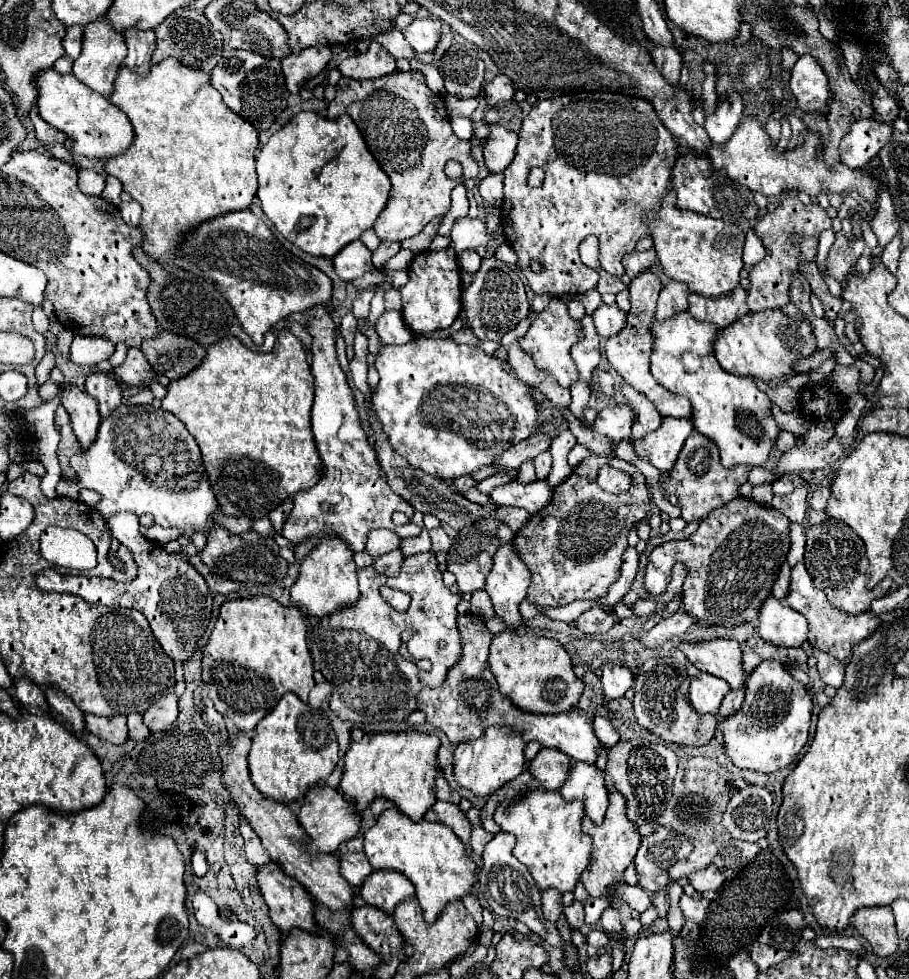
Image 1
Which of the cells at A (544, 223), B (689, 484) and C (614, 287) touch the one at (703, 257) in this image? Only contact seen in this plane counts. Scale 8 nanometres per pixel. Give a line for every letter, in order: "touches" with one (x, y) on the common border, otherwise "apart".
A: touches (655, 212)
B: apart
C: apart

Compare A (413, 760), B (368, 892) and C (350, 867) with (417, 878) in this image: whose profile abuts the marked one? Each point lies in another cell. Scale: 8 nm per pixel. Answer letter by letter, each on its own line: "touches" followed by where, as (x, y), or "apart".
A: touches (406, 814)
B: touches (401, 873)
C: touches (368, 860)

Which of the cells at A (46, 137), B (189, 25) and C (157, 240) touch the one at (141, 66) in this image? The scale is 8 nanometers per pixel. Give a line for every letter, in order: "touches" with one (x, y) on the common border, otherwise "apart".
A: apart
B: touches (155, 47)
C: touches (137, 73)

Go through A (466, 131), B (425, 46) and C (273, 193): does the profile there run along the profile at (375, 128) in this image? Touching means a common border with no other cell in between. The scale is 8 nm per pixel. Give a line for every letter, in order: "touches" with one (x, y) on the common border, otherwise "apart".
A: touches (455, 132)
B: apart
C: touches (378, 164)

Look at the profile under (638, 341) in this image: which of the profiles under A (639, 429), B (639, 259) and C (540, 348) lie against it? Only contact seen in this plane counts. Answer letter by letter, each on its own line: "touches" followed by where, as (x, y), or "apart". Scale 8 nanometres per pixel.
A: touches (646, 398)
B: touches (641, 272)
C: apart

